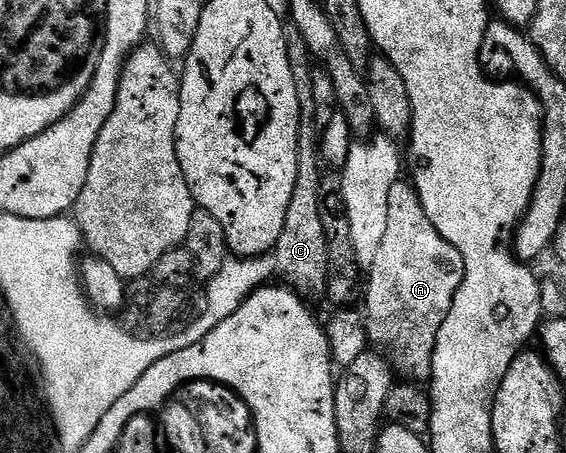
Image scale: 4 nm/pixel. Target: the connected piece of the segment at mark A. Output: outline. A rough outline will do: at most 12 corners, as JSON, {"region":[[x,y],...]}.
{"region":[[409,181],[364,282],[369,345],[429,379],[466,269]]}

